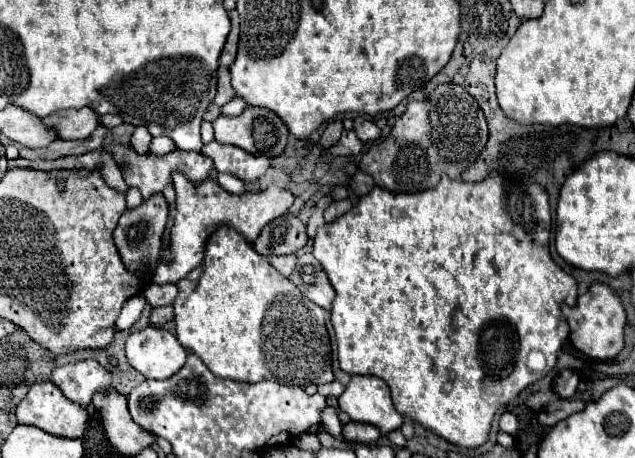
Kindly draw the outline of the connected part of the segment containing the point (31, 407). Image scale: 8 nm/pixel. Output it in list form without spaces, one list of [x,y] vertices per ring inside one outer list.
[[[51,381],[31,385],[25,399],[17,405],[17,421],[19,423],[29,423],[29,425],[41,427],[43,431],[57,435],[57,437],[71,437],[71,439],[83,437],[83,427],[87,423],[87,417],[89,417],[87,409],[81,409],[81,405],[73,405],[73,401],[69,401],[61,393],[61,389],[57,389],[57,385],[53,385]]]

